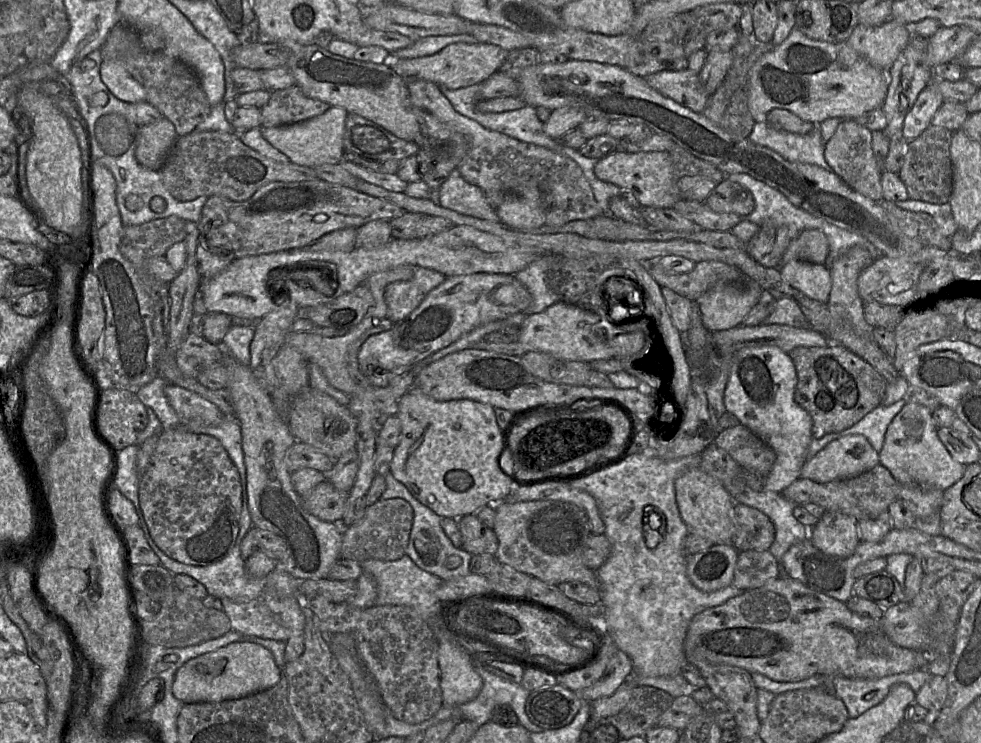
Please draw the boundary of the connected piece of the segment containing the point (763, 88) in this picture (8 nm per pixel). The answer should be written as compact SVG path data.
M794 27L788 37L780 44L770 46L759 59L754 63L748 75L746 91L748 96L748 107L754 122L767 122L767 114L775 108L786 109L797 115L800 119L811 122L818 126L828 118L857 118L864 112L881 107L887 94L887 71L871 64L866 58L858 54L847 42L830 43L825 41L813 40L803 34L797 27Z

